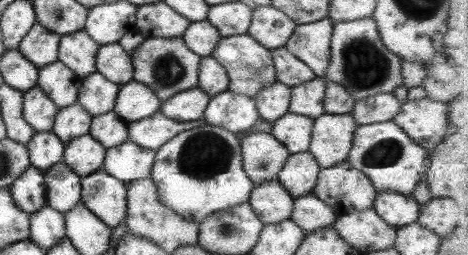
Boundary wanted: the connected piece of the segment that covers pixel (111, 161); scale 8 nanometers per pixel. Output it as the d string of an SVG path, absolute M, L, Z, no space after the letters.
M126 141L105 150L101 169L125 184L150 175L155 151L143 149Z

